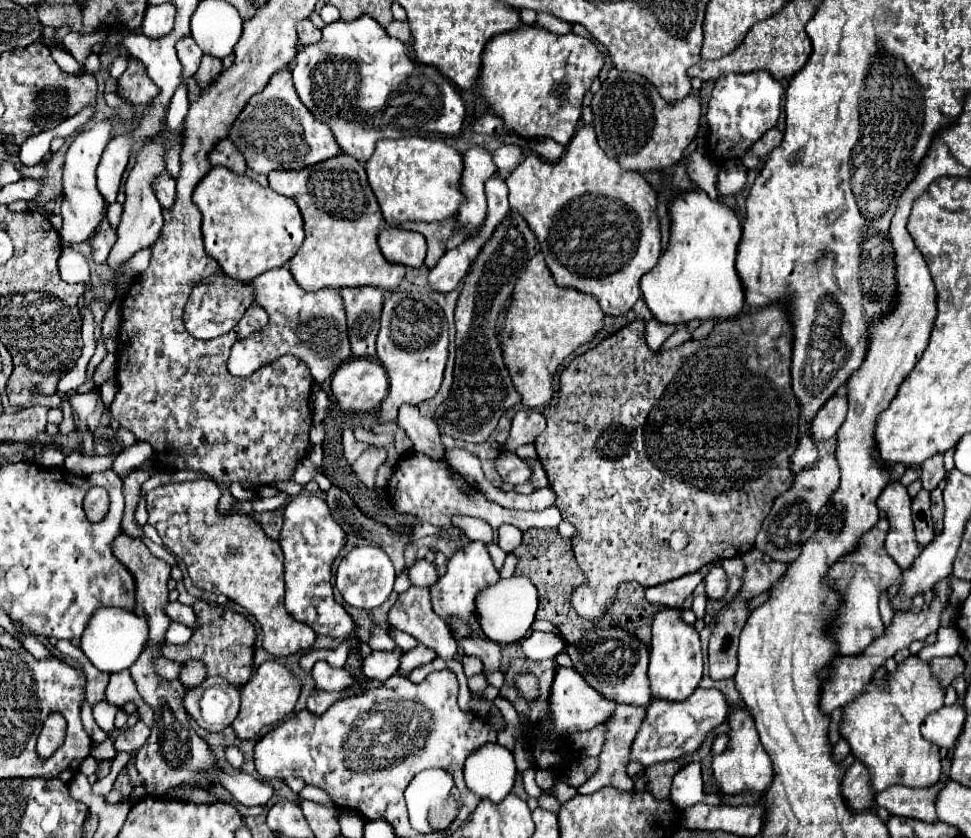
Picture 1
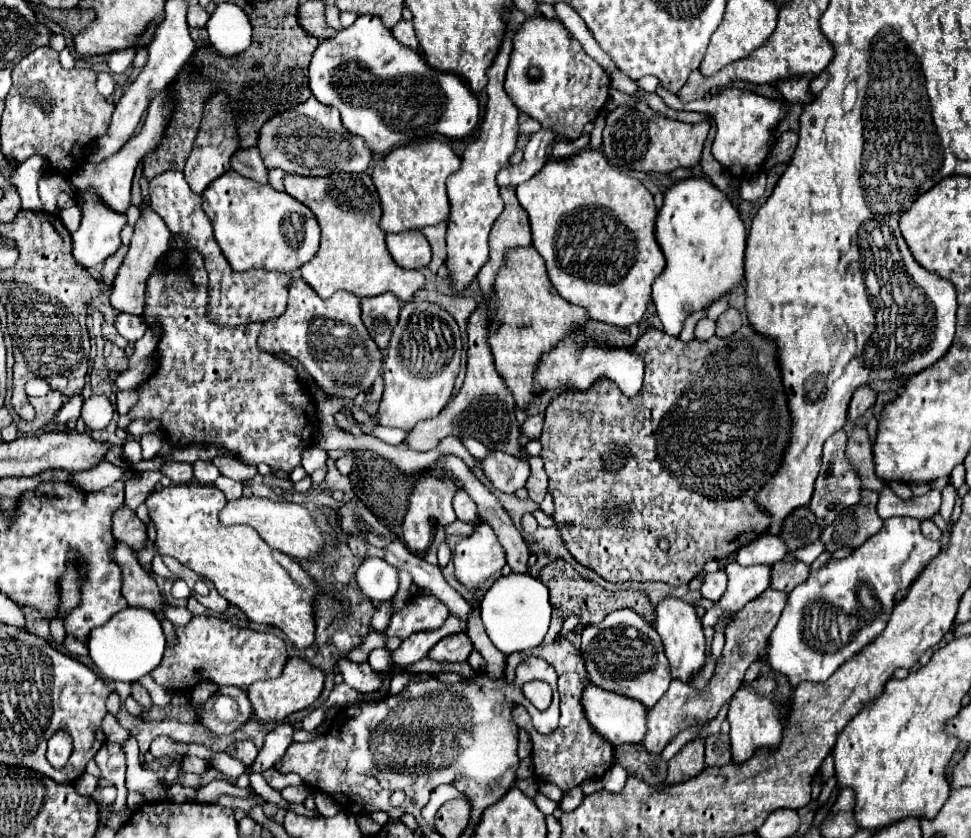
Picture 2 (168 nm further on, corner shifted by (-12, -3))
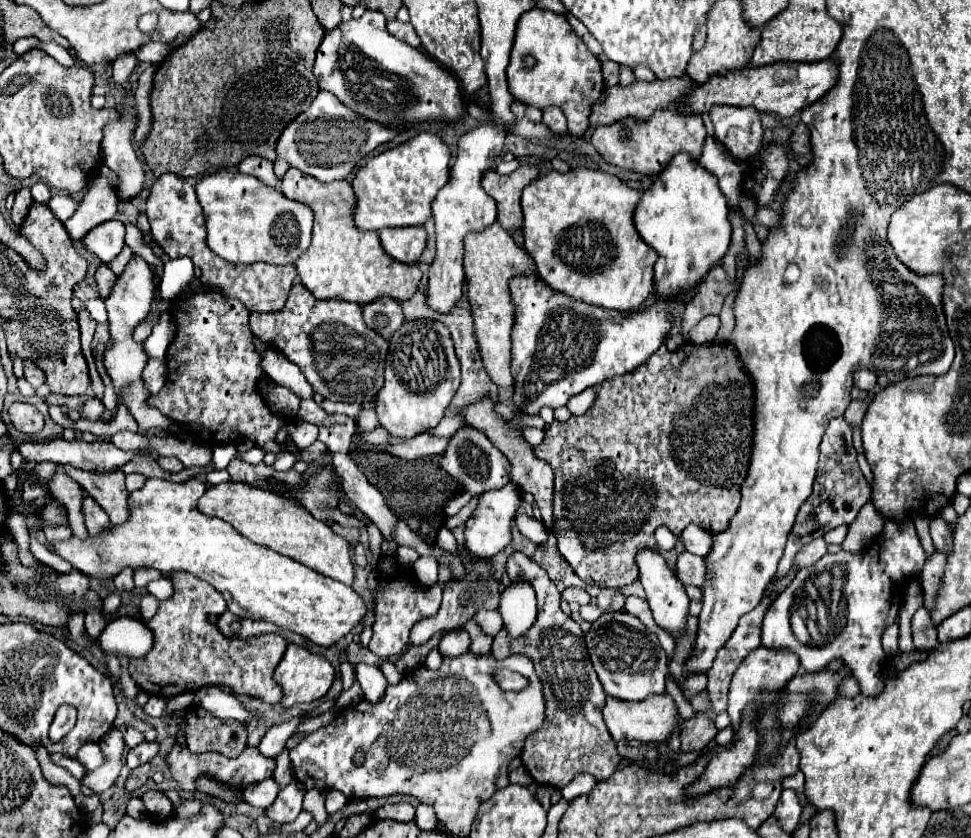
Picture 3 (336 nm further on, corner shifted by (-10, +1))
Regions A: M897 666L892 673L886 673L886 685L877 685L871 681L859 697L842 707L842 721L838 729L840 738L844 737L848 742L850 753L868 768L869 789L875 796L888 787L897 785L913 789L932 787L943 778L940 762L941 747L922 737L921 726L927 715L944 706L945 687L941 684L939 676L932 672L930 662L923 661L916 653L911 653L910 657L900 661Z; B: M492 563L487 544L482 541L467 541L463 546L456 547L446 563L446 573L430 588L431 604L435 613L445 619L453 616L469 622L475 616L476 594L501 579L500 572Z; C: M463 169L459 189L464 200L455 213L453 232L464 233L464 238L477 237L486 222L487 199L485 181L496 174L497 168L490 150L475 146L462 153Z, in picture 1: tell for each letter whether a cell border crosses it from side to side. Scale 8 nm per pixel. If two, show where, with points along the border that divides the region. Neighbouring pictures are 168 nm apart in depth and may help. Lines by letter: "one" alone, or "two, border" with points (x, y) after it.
A: one
B: one
C: one

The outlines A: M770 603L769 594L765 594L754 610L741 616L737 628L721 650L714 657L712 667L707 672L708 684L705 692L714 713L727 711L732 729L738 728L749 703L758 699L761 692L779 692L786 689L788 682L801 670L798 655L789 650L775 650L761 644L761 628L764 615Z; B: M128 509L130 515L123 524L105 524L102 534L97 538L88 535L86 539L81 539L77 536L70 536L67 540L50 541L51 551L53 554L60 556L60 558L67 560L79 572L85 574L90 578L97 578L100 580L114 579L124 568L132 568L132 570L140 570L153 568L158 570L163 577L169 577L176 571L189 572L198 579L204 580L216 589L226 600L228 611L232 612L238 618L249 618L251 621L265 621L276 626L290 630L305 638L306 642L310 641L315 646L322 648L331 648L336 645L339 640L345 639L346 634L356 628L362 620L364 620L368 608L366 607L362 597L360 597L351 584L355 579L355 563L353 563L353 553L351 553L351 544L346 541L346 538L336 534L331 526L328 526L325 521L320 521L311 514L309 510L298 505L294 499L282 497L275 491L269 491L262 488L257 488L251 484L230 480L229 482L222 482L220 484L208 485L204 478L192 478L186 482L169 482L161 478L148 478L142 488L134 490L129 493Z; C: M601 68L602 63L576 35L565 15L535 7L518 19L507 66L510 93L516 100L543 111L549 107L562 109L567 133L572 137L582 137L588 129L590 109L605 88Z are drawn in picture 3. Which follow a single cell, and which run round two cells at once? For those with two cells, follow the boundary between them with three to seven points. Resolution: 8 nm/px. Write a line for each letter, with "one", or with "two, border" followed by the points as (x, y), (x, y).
A: two, border (760, 645), (756, 646), (733, 672), (728, 687), (727, 710)
B: two, border (208, 485), (195, 504), (199, 511), (227, 521), (254, 543), (287, 555), (350, 586)
C: one

